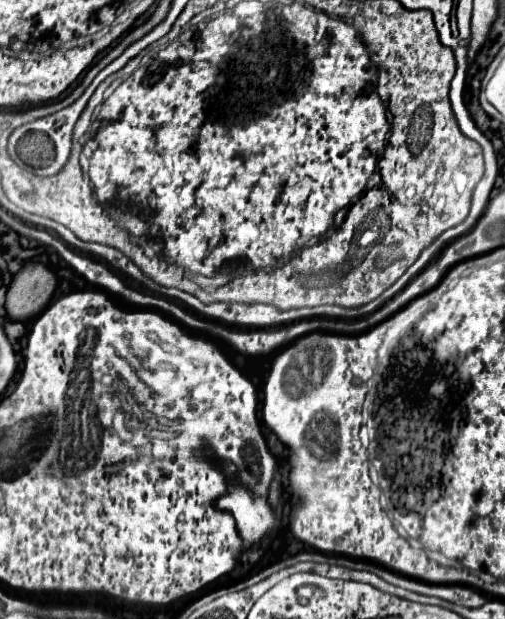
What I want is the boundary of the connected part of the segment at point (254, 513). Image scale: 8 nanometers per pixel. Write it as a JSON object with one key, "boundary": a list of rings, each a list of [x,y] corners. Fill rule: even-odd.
{"boundary":[[[231,481],[227,497],[217,499],[217,507],[233,513],[245,547],[259,543],[275,525],[275,517],[267,499],[253,499],[251,493],[245,491],[245,487],[241,487],[237,481]]]}

